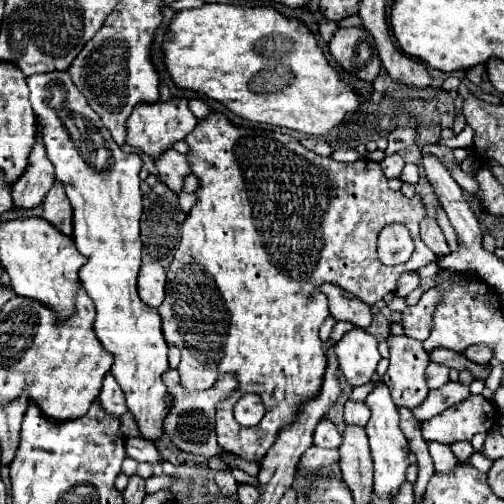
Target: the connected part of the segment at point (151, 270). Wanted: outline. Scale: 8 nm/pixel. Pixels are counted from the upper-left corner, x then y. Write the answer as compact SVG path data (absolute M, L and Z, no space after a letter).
M157 263L141 265L137 289L143 303L147 303L149 307L159 307L165 297L165 269Z

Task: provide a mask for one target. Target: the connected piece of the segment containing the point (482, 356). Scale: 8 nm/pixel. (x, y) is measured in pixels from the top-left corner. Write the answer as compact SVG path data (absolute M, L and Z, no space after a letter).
M473 345L471 349L465 351L467 357L471 357L471 361L479 363L479 365L487 365L493 359L493 351L487 345Z

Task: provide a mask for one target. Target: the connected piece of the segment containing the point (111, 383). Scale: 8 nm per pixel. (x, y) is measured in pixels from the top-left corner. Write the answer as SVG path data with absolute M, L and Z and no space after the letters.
M107 373L103 381L103 389L99 393L99 405L103 407L105 413L121 417L127 411L127 405L123 405L123 391L119 389L117 381Z

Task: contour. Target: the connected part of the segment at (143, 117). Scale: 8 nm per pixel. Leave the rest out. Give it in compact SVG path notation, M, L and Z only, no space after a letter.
M175 99L167 103L155 103L155 105L137 105L135 113L127 119L127 145L141 149L149 157L157 159L167 149L173 147L173 143L183 141L193 129L197 127L197 117L191 113L187 99Z

